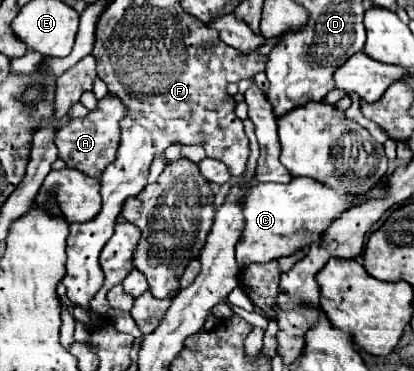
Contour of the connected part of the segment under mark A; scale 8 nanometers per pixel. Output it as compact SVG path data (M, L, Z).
M107 94L99 100L97 110L91 110L87 118L75 118L69 126L57 132L55 144L59 148L59 158L67 162L67 168L77 168L93 178L101 178L107 164L115 160L119 148L119 120L125 116L125 106L113 96Z

